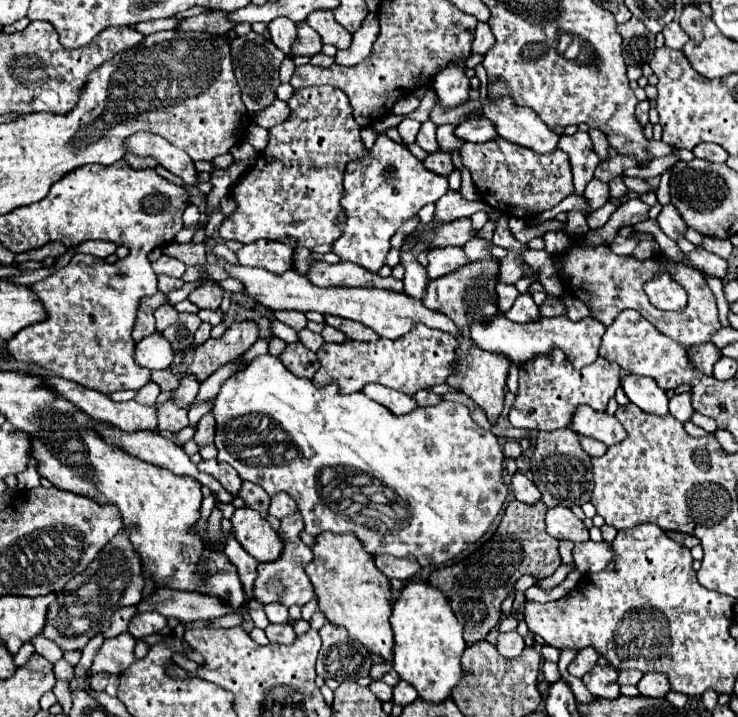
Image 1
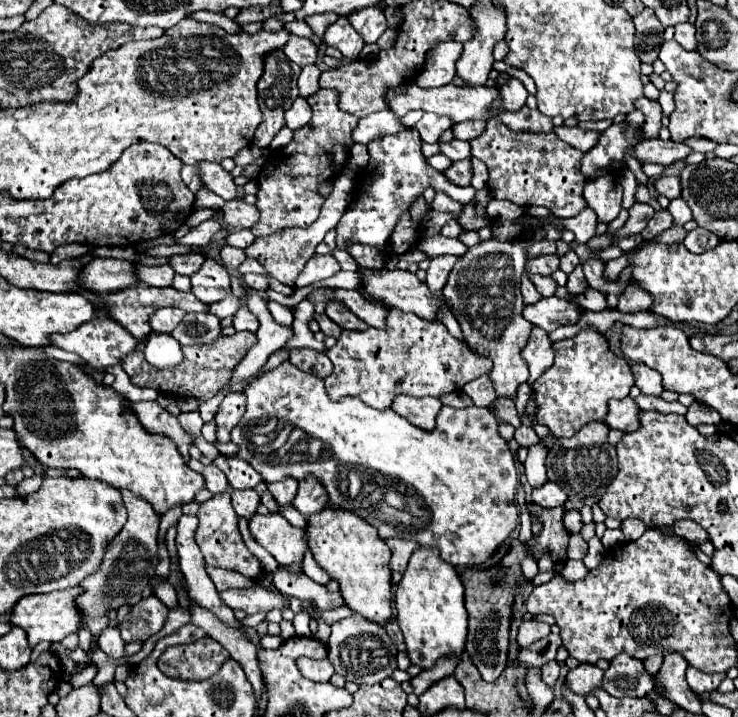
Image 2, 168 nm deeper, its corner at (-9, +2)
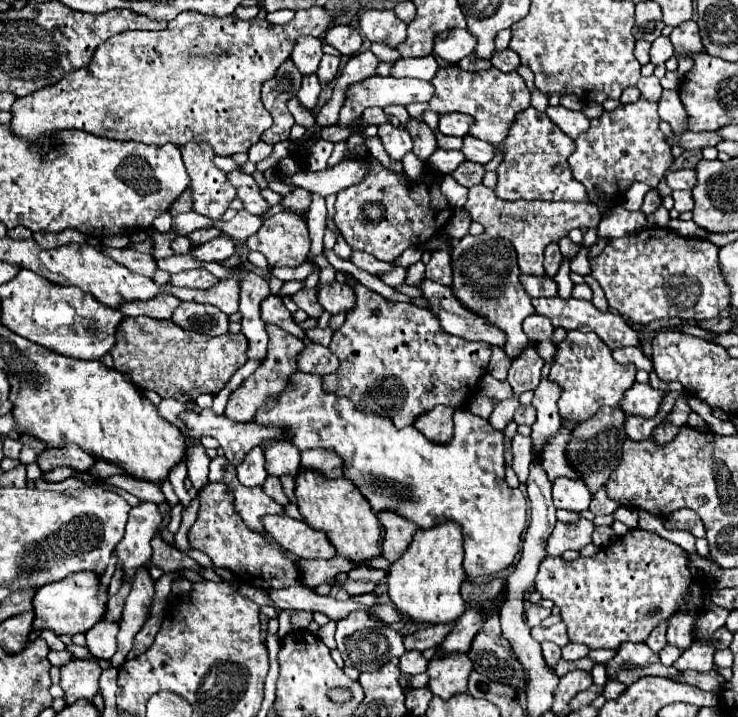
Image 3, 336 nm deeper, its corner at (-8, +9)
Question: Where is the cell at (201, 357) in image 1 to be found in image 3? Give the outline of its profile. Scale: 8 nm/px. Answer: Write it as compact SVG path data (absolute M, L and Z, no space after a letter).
M148 316L124 318L118 324L116 344L110 350L114 368L126 372L142 390L154 390L162 398L180 402L194 402L198 394L216 396L234 372L246 362L248 340L240 334L202 336L200 332L186 332L172 324L172 320L154 320Z

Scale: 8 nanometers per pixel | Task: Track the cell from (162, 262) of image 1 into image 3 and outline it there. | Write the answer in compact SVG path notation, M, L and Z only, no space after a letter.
M218 236L218 238L194 248L192 256L200 258L200 260L208 260L208 262L220 262L220 260L232 256L234 252L236 252L234 240L228 236Z

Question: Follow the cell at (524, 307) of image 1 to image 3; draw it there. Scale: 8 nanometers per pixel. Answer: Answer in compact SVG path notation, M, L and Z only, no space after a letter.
M556 296L556 298L534 298L532 304L534 304L536 312L542 316L548 316L556 328L564 328L566 332L570 332L570 330L594 332L602 338L602 342L608 344L610 350L622 348L622 346L640 346L640 336L626 324L626 320L622 316L618 316L616 312L600 312L598 308L594 308L592 302L576 300L576 298L562 300Z

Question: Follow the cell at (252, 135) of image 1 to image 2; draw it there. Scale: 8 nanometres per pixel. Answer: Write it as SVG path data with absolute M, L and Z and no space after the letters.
M283 127L283 129L275 135L275 139L271 141L271 149L281 149L281 147L285 147L285 145L291 141L291 135L293 135L293 131L291 131L289 127Z

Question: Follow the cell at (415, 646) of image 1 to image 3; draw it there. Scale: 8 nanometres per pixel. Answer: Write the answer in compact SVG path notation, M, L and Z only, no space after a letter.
M442 522L428 530L416 530L410 548L396 562L390 562L388 568L388 594L394 606L416 622L456 622L466 610L460 596L460 584L466 578L462 560L462 526L458 522Z

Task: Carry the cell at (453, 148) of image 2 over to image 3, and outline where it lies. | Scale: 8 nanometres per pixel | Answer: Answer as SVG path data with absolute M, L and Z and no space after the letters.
M464 136L464 148L462 148L464 156L472 162L478 162L478 164L488 164L492 158L494 158L494 146L488 144L488 142L482 142L478 138L472 138L472 136Z

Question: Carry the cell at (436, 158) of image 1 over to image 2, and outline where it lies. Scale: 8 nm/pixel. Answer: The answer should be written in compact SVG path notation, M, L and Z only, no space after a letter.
M461 159L459 163L451 163L449 169L445 169L445 177L455 183L455 185L469 185L471 181L471 161L469 159Z

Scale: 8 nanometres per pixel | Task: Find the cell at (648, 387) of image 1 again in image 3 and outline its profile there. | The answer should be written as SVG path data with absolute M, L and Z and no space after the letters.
M626 346L626 348L616 348L612 350L612 356L616 362L620 360L626 360L626 362L632 362L636 368L640 370L646 370L646 372L652 372L652 362L642 354L640 348L634 348L634 346Z

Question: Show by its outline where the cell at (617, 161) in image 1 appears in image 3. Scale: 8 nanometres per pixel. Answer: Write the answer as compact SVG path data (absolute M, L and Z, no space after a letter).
M684 132L676 140L686 150L696 150L696 148L706 148L706 146L716 146L718 142L722 142L722 136L718 132Z

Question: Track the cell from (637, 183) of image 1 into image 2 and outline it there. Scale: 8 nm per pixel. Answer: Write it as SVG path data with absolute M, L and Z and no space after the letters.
M659 177L655 181L655 189L659 195L665 195L667 199L677 199L681 193L679 177Z

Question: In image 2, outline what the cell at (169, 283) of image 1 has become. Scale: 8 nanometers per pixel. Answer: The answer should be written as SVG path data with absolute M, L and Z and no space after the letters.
M139 265L137 275L139 279L143 279L143 283L149 283L153 287L171 287L175 271L169 265L155 265L155 267Z

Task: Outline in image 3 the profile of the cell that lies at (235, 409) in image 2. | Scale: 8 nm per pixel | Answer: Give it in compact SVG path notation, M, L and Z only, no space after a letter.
M266 326L266 332L268 332L268 338L270 338L270 340L268 340L268 354L266 354L264 362L262 362L262 364L258 366L258 370L256 370L254 374L250 374L250 376L230 394L230 398L228 398L228 406L226 406L224 416L228 416L230 420L238 420L238 422L250 422L250 420L254 420L258 408L260 408L266 400L278 398L278 396L284 392L284 388L286 388L290 376L298 370L298 368L296 368L296 358L298 358L298 354L304 350L304 342L298 340L296 336L284 332L284 330L278 328L278 326Z

